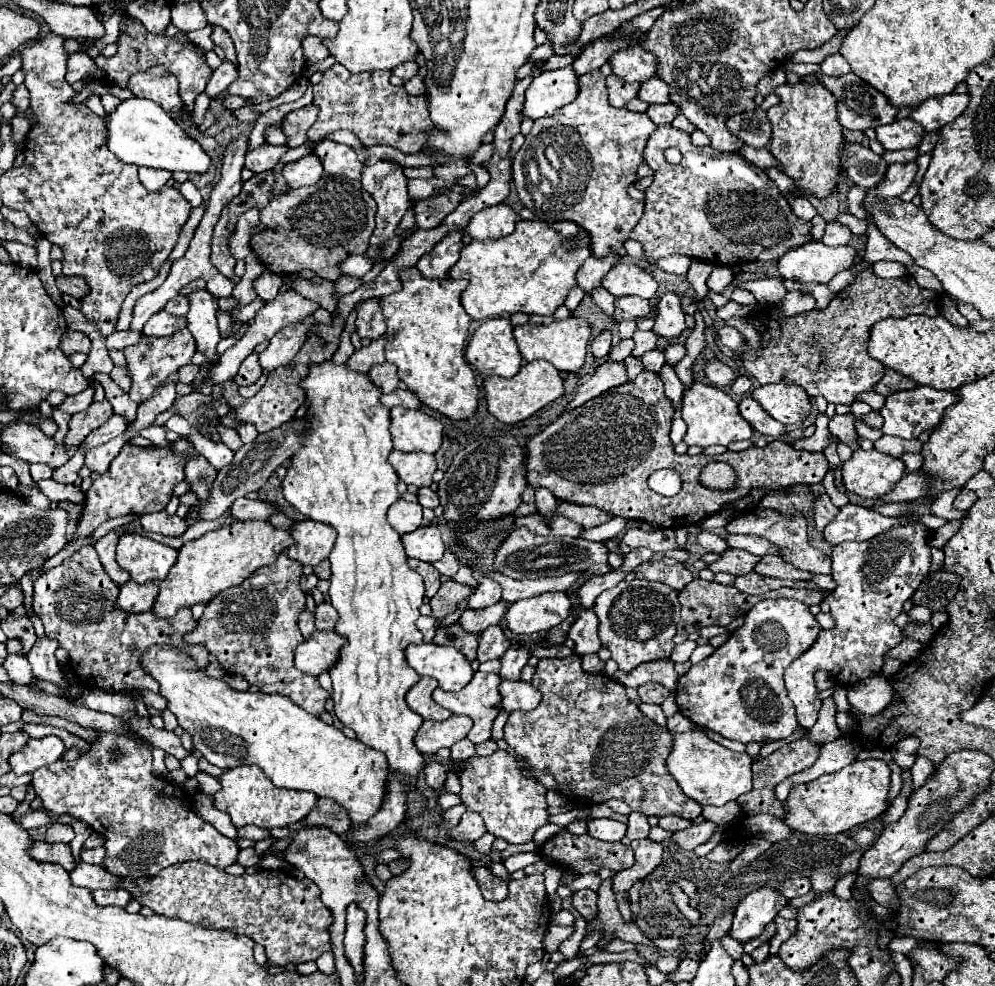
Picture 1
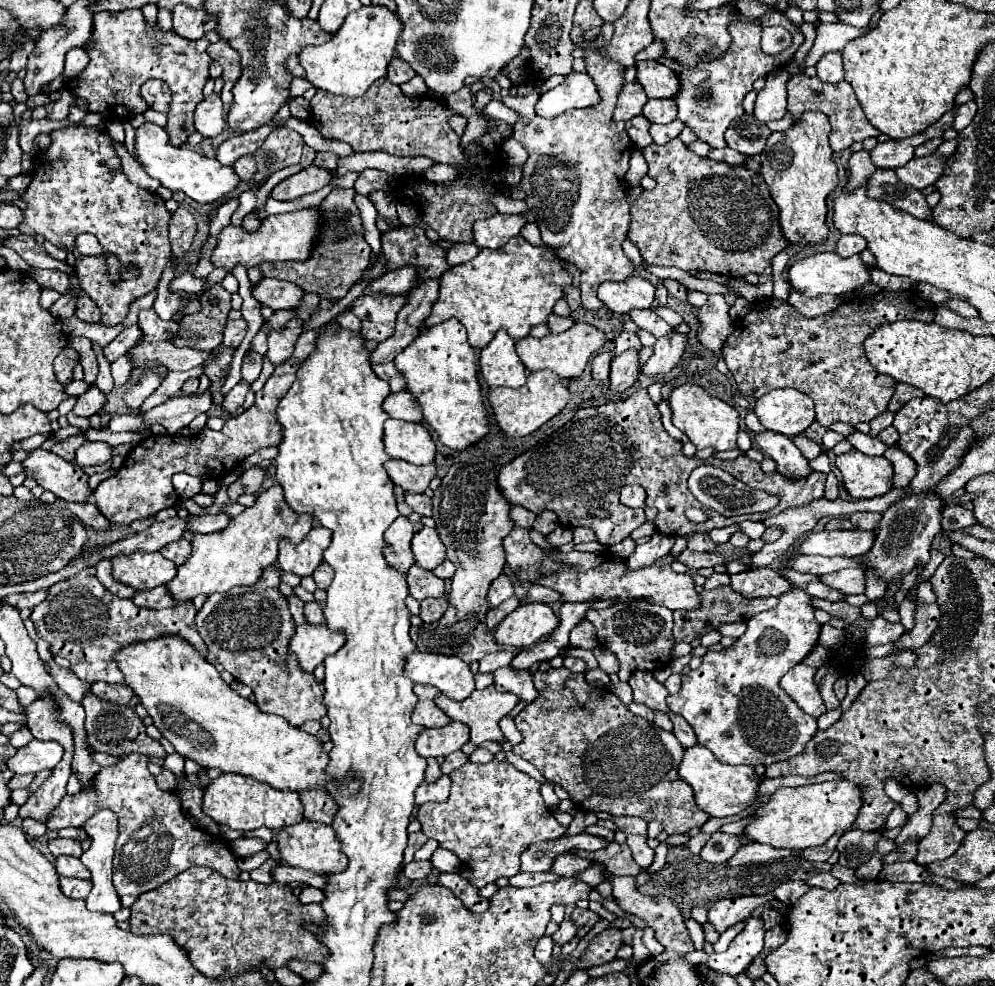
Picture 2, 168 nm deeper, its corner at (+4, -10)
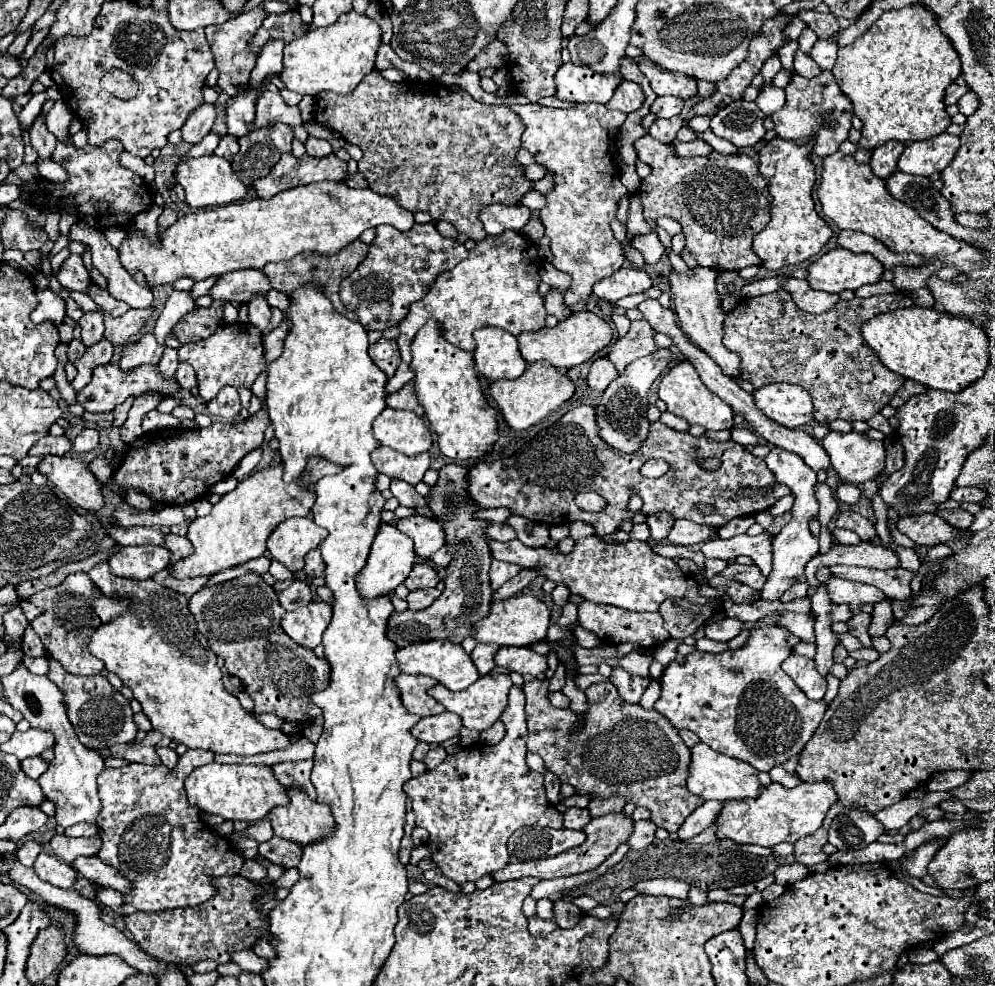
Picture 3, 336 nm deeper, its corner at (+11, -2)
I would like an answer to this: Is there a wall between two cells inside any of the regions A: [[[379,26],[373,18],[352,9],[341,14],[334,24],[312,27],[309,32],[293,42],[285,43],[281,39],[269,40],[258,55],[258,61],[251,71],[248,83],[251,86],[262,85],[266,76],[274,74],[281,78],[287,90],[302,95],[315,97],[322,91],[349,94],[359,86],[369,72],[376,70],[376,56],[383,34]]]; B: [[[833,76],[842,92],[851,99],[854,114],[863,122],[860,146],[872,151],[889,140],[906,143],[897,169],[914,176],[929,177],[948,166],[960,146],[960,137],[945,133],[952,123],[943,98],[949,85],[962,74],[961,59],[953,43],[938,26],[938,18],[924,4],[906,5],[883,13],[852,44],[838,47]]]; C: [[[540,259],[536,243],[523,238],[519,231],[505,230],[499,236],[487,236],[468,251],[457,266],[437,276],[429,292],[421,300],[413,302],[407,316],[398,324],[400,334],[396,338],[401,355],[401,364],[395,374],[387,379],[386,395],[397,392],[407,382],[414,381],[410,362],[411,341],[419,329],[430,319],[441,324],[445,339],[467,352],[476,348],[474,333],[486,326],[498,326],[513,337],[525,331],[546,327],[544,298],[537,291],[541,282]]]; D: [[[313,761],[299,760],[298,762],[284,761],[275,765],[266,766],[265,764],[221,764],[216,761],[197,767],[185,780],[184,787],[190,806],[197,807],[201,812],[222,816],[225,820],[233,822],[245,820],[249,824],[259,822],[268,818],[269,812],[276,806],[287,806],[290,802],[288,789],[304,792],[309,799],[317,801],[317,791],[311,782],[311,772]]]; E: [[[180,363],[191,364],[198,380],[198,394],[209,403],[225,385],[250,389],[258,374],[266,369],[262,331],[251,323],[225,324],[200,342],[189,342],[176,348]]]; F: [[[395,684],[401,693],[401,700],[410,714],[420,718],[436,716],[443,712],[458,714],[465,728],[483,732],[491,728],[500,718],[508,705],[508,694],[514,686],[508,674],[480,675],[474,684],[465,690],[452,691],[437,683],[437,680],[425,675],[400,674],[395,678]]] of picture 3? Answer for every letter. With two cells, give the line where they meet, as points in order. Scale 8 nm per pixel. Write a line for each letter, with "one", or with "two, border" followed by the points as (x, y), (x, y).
A: two, border (286, 43), (283, 47), (283, 66), (279, 76)
B: two, border (944, 133), (941, 132), (933, 137), (906, 143)
C: one
D: two, border (271, 765), (270, 767), (276, 779), (287, 789)
E: one
F: two, border (437, 684), (427, 692), (446, 710)

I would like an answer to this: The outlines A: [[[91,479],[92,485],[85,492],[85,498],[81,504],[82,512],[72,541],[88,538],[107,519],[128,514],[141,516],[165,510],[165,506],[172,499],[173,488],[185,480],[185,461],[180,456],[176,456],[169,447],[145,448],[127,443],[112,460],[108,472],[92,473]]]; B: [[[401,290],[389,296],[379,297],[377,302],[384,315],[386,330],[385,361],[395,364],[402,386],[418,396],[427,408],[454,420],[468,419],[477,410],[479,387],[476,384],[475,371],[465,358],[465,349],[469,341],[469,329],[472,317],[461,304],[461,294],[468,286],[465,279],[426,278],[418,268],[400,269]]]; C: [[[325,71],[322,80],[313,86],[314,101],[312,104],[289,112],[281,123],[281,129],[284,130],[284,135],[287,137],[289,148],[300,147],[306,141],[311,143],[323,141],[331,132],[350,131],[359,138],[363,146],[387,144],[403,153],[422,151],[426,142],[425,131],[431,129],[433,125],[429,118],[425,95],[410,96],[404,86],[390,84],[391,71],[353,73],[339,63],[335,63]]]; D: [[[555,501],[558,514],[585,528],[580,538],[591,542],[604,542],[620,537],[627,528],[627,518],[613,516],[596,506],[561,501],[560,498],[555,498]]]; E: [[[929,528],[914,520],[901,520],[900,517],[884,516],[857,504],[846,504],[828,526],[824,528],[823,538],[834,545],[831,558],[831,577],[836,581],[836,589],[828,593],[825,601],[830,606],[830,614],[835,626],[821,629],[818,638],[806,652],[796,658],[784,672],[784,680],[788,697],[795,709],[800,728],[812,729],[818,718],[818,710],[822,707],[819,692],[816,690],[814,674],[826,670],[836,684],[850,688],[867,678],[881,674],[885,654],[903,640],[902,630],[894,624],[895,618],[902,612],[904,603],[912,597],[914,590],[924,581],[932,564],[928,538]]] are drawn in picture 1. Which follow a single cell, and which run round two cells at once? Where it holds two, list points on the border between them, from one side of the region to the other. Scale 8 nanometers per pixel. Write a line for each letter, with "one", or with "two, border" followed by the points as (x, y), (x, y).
A: one
B: one
C: two, border (314, 101), (318, 107), (318, 113), (307, 128), (307, 140)
D: two, border (613, 517), (603, 523), (585, 529)
E: two, border (902, 520), (884, 533), (869, 539), (862, 541), (844, 540), (834, 545)

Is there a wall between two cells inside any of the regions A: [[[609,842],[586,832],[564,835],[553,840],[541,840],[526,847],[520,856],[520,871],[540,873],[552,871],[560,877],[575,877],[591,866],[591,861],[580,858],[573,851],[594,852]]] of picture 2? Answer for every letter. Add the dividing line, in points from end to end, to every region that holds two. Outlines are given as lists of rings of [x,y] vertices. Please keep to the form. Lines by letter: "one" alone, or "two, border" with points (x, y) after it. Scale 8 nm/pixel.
A: two, border (571, 852), (559, 855), (553, 862), (551, 870)

